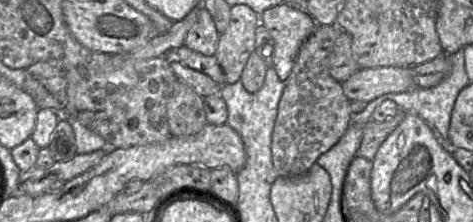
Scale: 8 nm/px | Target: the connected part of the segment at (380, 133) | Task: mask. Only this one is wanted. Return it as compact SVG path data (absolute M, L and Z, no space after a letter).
M399 109L395 116L384 122L369 121L366 123L363 126L363 135L356 156L373 161L380 145L398 127L405 116L406 113Z

